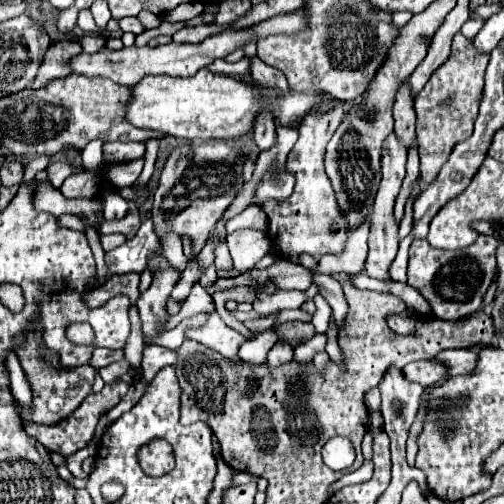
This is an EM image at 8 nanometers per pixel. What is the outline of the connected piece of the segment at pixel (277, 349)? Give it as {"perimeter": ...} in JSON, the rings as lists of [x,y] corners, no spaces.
{"perimeter":[[[276,343],[270,351],[268,351],[268,367],[270,369],[276,369],[276,365],[282,365],[286,361],[292,361],[292,347],[290,345],[284,345],[284,343]]]}

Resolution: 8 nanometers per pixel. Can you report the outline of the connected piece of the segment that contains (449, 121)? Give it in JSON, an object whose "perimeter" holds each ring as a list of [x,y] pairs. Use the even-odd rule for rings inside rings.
{"perimeter":[[[458,32],[452,40],[450,57],[430,75],[424,89],[416,95],[416,135],[422,185],[428,185],[436,177],[436,173],[448,159],[452,147],[472,135],[480,99],[484,93],[486,65],[488,55],[476,53],[472,40],[464,38],[462,33]]]}

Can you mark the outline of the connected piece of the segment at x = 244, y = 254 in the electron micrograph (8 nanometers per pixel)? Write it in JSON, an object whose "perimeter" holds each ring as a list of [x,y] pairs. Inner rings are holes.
{"perimeter":[[[238,229],[226,237],[230,247],[230,255],[234,259],[234,267],[240,273],[248,273],[254,265],[270,251],[270,239],[262,231],[254,229]]]}

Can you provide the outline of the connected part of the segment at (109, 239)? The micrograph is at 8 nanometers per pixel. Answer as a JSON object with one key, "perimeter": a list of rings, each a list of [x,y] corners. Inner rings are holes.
{"perimeter":[[[114,233],[114,235],[104,235],[100,241],[102,241],[104,251],[112,251],[116,245],[124,243],[124,241],[126,241],[126,237],[124,237],[122,233]]]}

